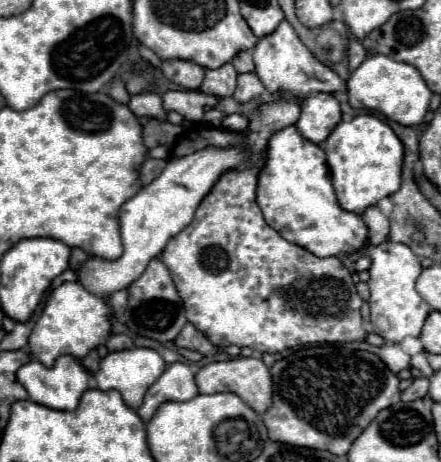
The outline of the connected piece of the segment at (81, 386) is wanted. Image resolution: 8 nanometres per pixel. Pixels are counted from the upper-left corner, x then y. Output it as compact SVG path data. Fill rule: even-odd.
M63 355L55 361L55 365L49 369L45 365L41 365L39 361L31 359L29 363L25 363L19 371L17 371L17 379L19 383L23 383L23 387L27 389L29 397L35 403L47 405L51 409L61 409L61 411L71 411L75 409L75 405L79 405L79 397L89 389L89 379L91 373L79 363L79 359L75 359L73 355Z

